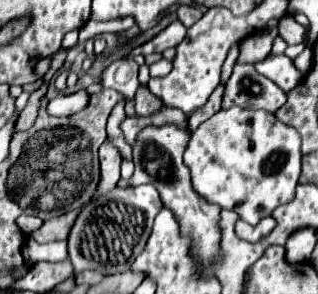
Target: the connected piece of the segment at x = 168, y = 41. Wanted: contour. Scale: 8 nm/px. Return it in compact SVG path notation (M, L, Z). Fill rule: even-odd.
M176 19L166 29L162 29L154 39L146 41L144 45L134 47L130 51L130 55L148 55L148 53L154 53L154 51L162 53L166 47L176 47L186 37L186 31L188 29L184 27L184 23L180 19Z

